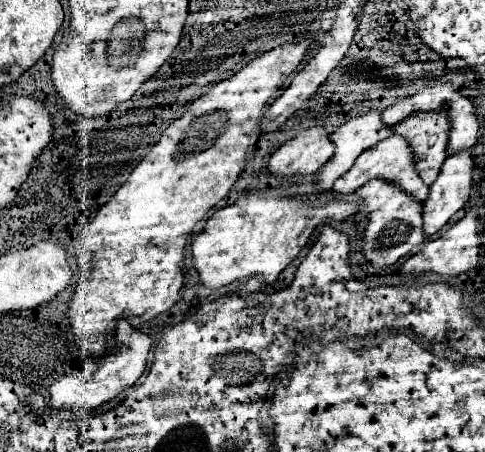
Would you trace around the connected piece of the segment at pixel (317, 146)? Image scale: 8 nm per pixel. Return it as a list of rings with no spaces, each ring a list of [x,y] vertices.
[[[310,127],[278,147],[270,157],[268,169],[280,177],[316,173],[332,155],[334,143],[324,127]]]

